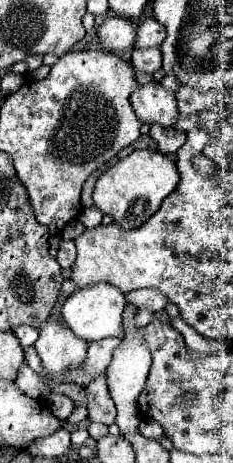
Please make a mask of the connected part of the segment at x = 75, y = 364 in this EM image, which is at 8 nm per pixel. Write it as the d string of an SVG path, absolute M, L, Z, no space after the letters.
M45 321L39 329L39 339L35 341L37 353L41 357L45 373L59 377L65 369L81 369L89 343L79 339L69 327L57 321Z

